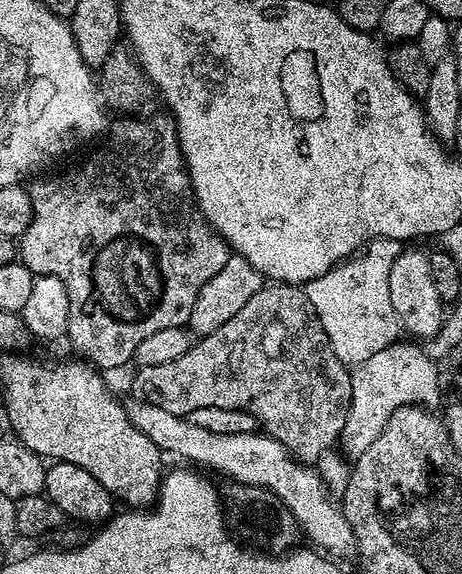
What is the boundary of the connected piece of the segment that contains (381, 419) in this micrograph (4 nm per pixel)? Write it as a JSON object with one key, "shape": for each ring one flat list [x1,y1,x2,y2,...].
{"shape":[[396,341,352,368,351,403,345,427,338,439,342,454,349,459,360,457,391,421,393,411,402,406,417,405,435,409,442,402,436,360,428,357,414,342]]}

